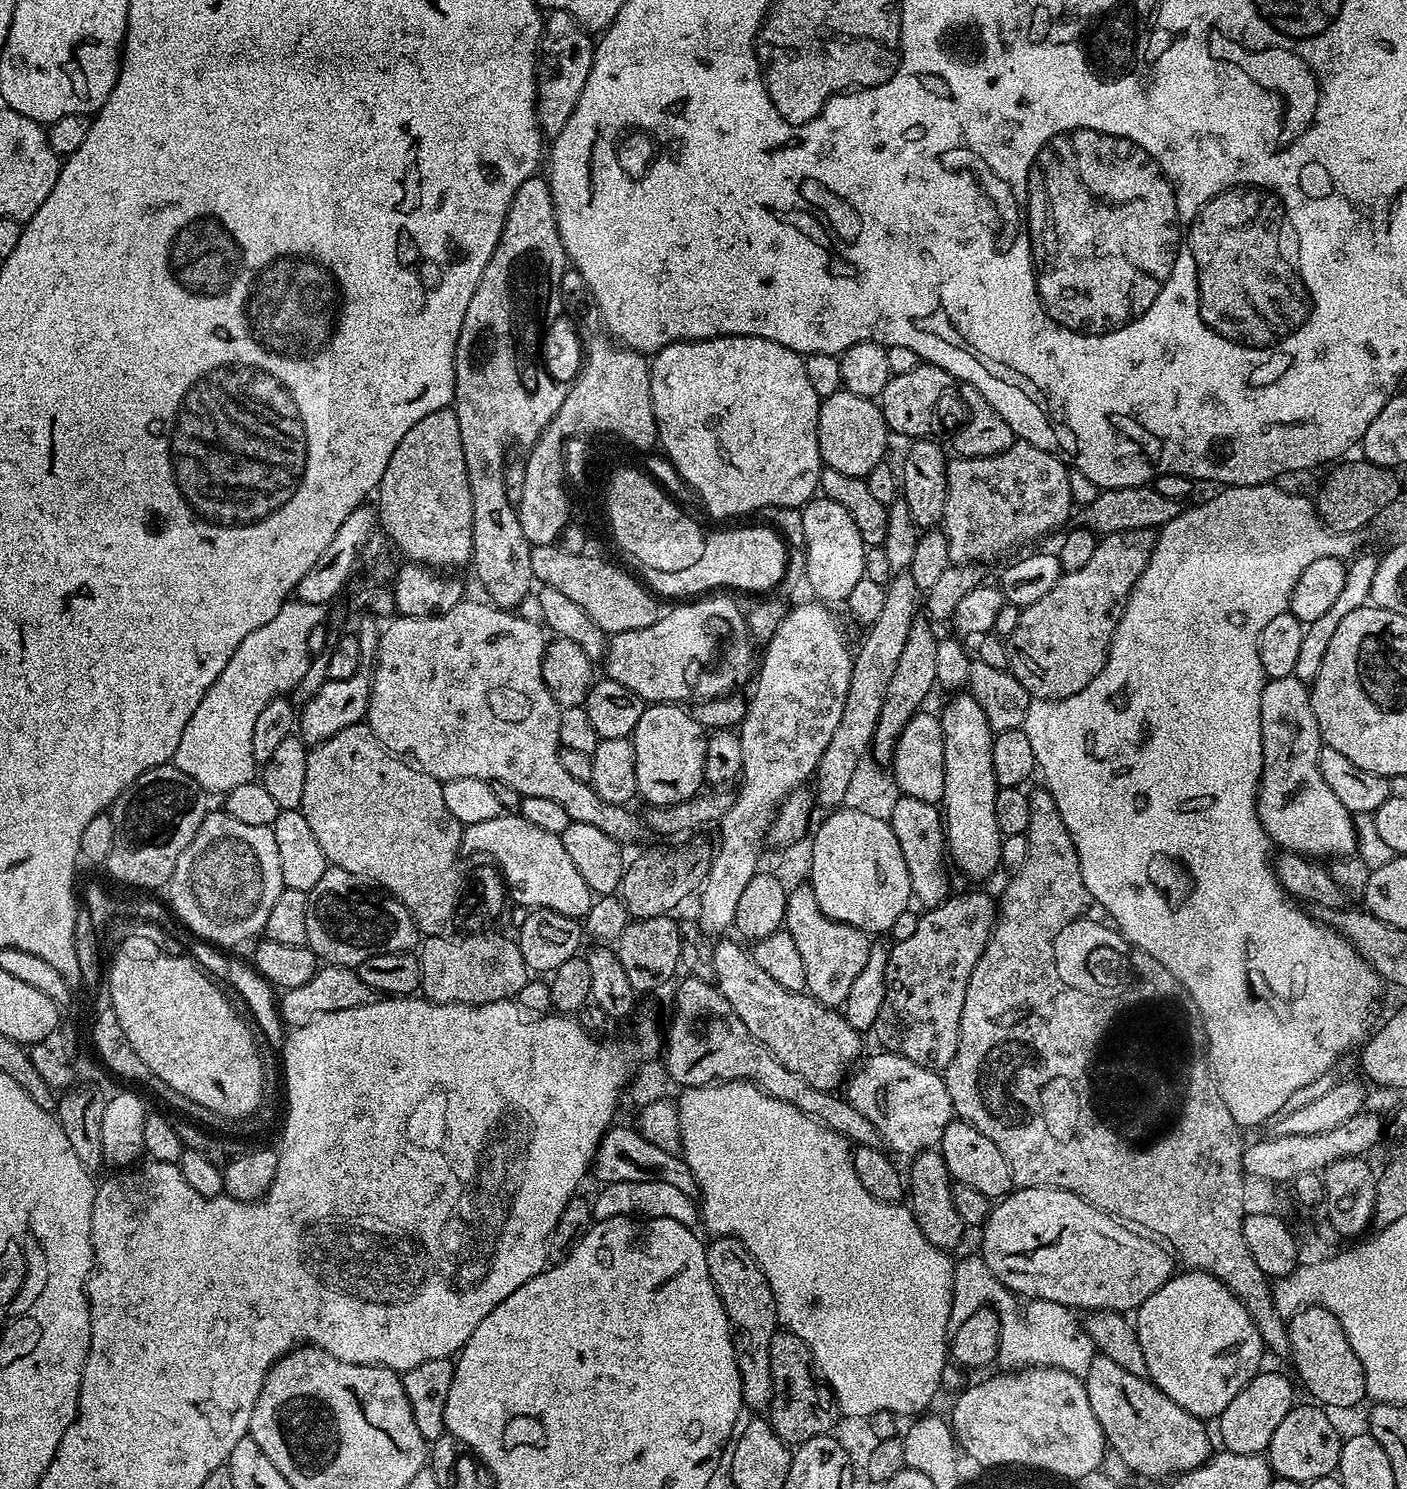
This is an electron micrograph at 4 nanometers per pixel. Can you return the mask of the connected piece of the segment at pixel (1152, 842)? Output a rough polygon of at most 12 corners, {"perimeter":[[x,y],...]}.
{"perimeter":[[1309,497],[1159,529],[1104,669],[1023,730],[1086,890],[1184,984],[1234,1122],[1382,987],[1288,904],[1258,654]]}

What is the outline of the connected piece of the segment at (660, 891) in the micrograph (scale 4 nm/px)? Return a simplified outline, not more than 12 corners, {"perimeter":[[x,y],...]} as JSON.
{"perimeter":[[641,851],[618,895],[632,918],[666,916],[697,891],[692,852]]}

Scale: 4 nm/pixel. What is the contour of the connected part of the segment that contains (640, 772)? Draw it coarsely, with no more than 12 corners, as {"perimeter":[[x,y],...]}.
{"perimeter":[[652,702],[631,734],[652,806],[697,795],[708,736],[687,707]]}

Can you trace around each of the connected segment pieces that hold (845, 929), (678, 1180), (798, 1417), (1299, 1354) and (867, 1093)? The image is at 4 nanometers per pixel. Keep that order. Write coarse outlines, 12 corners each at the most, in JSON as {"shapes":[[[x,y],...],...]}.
{"shapes":[[[808,882],[789,891],[783,927],[807,995],[847,1002],[869,933],[822,914]],[[635,1127],[609,1128],[590,1172],[601,1185],[645,1176],[693,1198],[683,1155],[658,1150]],[[798,1334],[770,1338],[766,1419],[785,1444],[842,1416]],[[1323,1306],[1287,1317],[1288,1352],[1325,1409],[1365,1399],[1364,1362]],[[887,1050],[846,1098],[893,1153],[935,1149],[954,1118],[943,1075]]]}

